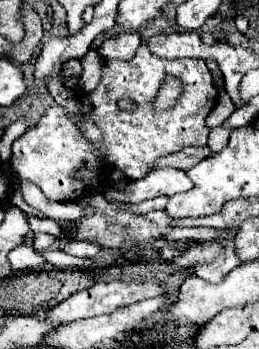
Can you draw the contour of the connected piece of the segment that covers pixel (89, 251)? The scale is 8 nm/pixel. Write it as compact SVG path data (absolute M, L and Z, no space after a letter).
M67 241L67 253L77 257L97 257L99 247L87 241Z

